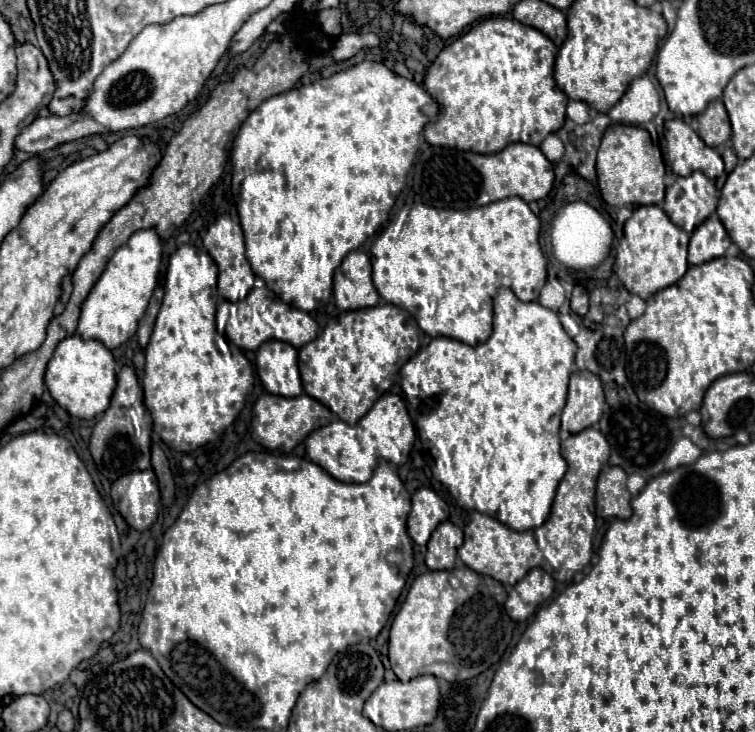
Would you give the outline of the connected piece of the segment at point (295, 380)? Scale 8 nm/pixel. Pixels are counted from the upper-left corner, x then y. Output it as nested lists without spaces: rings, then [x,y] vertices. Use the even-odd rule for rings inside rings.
[[[280,340],[264,342],[256,352],[256,372],[270,394],[300,396],[302,382],[298,372],[298,352]]]

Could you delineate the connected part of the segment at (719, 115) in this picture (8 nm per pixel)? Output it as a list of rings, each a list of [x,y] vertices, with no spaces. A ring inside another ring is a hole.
[[[714,100],[714,102],[708,104],[708,108],[698,116],[698,124],[700,124],[698,126],[700,138],[710,148],[716,148],[716,146],[724,144],[732,134],[728,112],[726,112],[726,108],[720,100]]]

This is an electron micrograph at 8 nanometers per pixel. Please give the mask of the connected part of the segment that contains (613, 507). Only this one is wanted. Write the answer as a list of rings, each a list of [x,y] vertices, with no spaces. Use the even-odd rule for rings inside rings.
[[[608,466],[598,476],[596,486],[596,514],[600,518],[628,518],[632,516],[630,492],[626,488],[626,472],[618,466]]]

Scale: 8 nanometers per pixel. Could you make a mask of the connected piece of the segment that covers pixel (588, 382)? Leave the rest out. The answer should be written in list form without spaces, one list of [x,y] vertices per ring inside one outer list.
[[[574,372],[570,376],[568,402],[562,412],[562,430],[576,434],[594,426],[602,416],[604,390],[598,376],[590,372]]]

